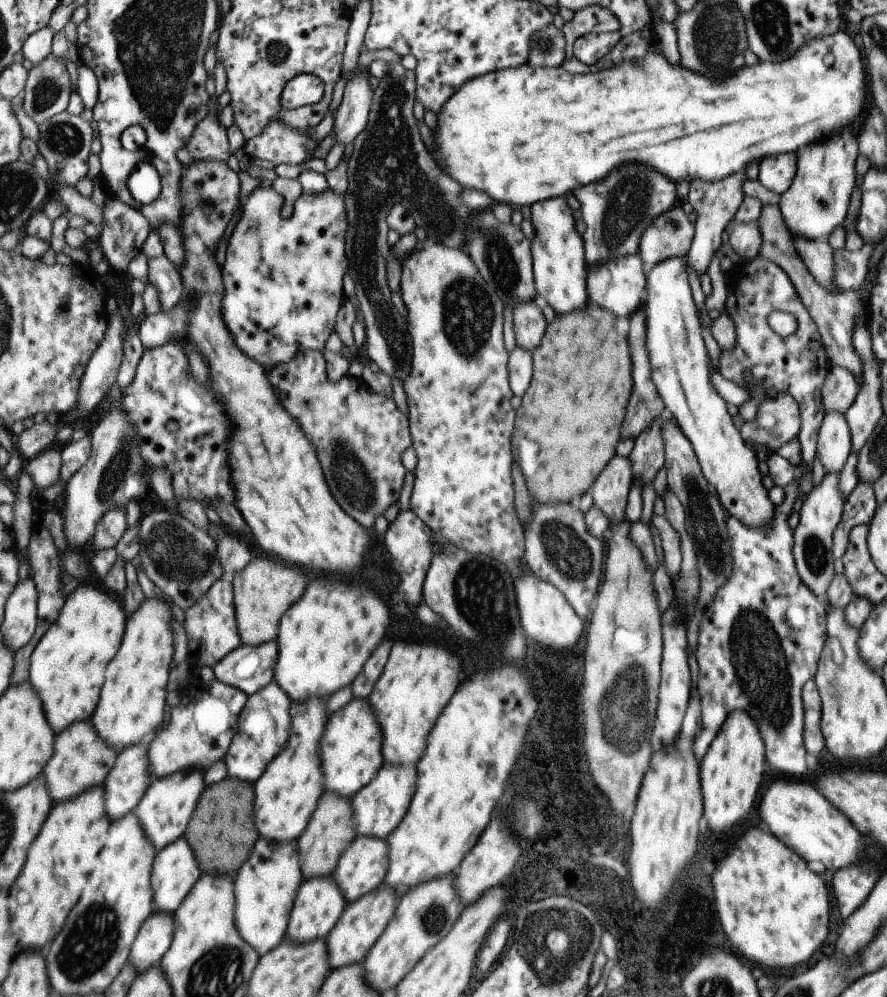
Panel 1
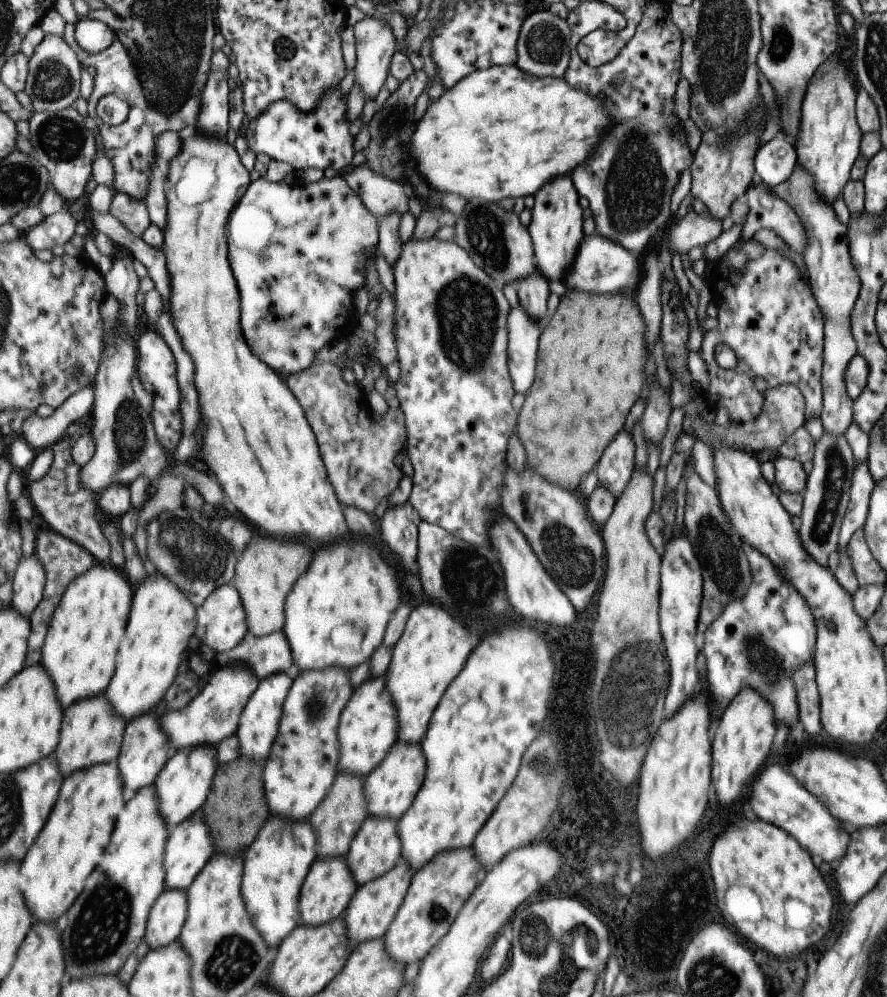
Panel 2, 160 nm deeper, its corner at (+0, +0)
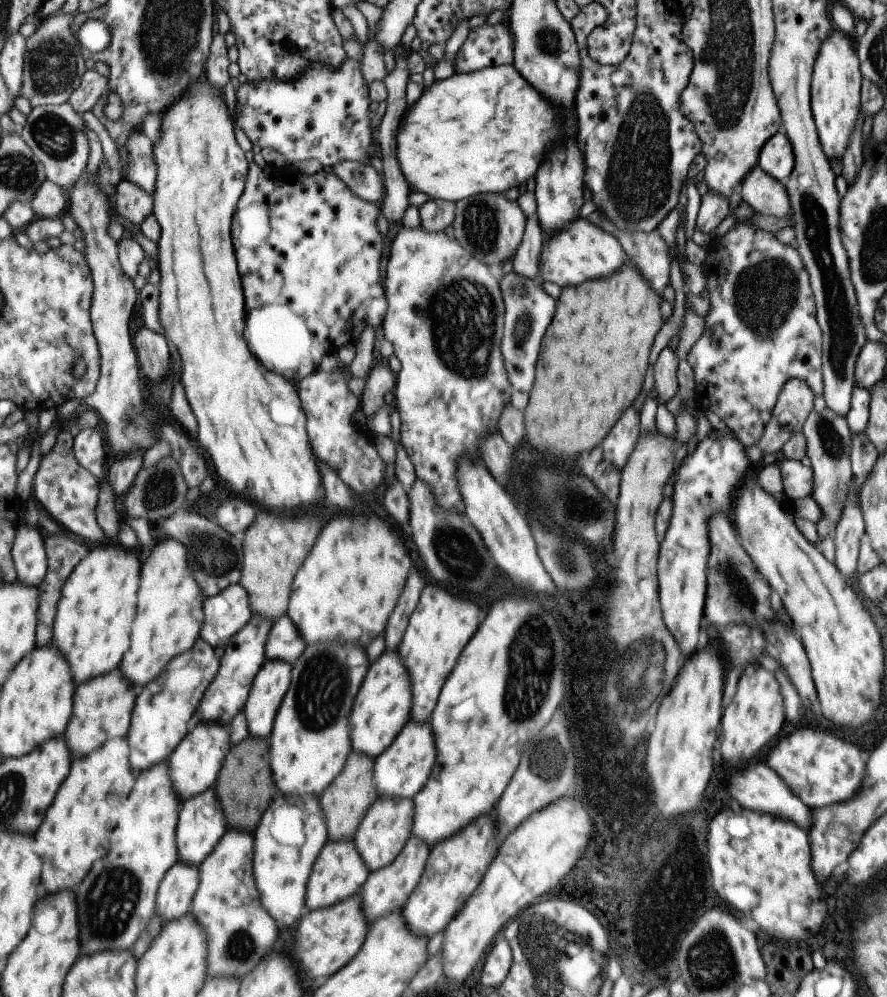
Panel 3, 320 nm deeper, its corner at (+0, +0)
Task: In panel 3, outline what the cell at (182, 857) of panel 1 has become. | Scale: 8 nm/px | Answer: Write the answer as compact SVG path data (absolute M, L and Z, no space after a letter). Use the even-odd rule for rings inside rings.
M217 784L201 794L189 797L181 806L176 838L181 861L200 866L215 850L215 847L229 829L226 811L223 808L216 786Z

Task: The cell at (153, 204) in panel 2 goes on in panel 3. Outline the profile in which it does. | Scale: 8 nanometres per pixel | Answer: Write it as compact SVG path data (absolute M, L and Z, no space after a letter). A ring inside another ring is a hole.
M142 126L137 133L130 134L130 140L126 142L126 147L130 154L131 166L122 178L137 183L154 196L158 166L154 144L143 132Z

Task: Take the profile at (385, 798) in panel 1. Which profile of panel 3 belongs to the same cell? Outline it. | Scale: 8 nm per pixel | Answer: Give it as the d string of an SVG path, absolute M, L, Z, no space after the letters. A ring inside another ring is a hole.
M412 718L390 748L376 758L374 779L380 796L413 801L426 788L425 784L430 780L433 766L437 762L437 748L430 720L419 722Z

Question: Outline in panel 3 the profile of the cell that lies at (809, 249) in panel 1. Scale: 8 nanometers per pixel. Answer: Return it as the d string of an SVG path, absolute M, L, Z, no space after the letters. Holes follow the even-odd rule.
M759 165L752 166L739 183L741 202L747 203L755 213L783 218L790 210L790 200L785 187L764 173Z

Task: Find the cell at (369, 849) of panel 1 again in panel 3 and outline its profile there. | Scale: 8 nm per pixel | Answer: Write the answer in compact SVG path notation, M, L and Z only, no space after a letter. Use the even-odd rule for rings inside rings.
M380 797L370 806L363 818L354 841L370 872L385 869L405 848L407 841L414 832L415 805L411 799Z

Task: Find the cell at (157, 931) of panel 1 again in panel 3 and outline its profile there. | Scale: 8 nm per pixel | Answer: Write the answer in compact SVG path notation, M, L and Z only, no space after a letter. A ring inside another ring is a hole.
M180 858L159 887L158 912L163 924L191 912L199 885L200 866Z

